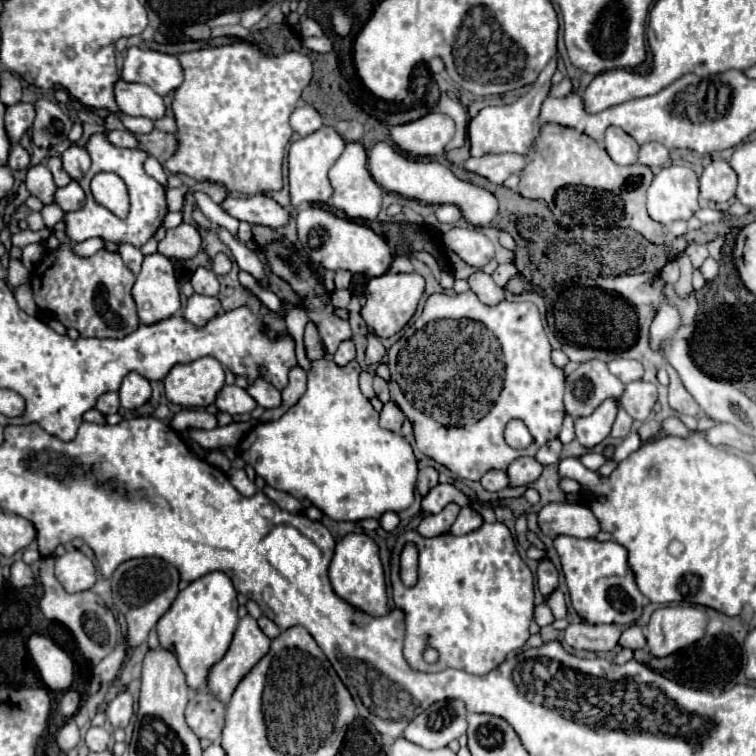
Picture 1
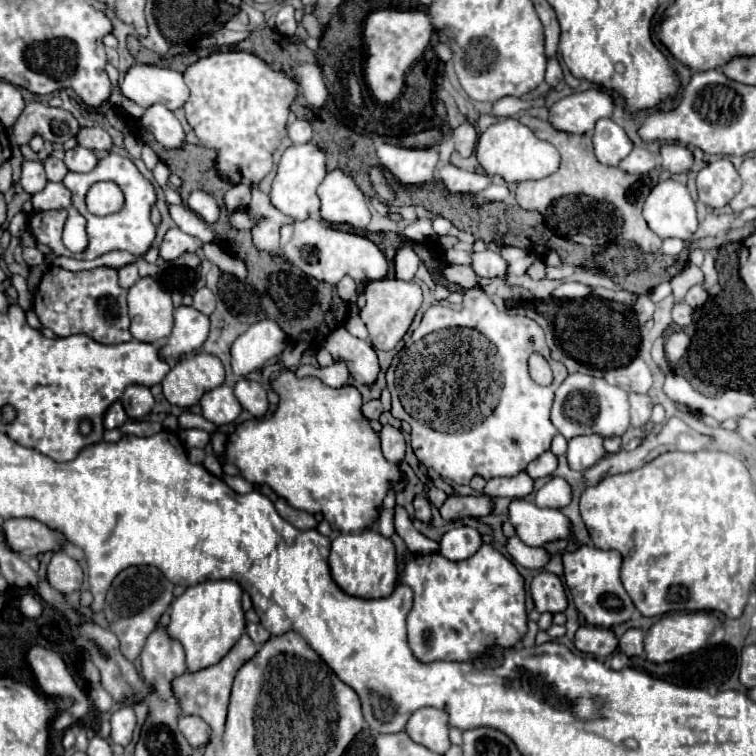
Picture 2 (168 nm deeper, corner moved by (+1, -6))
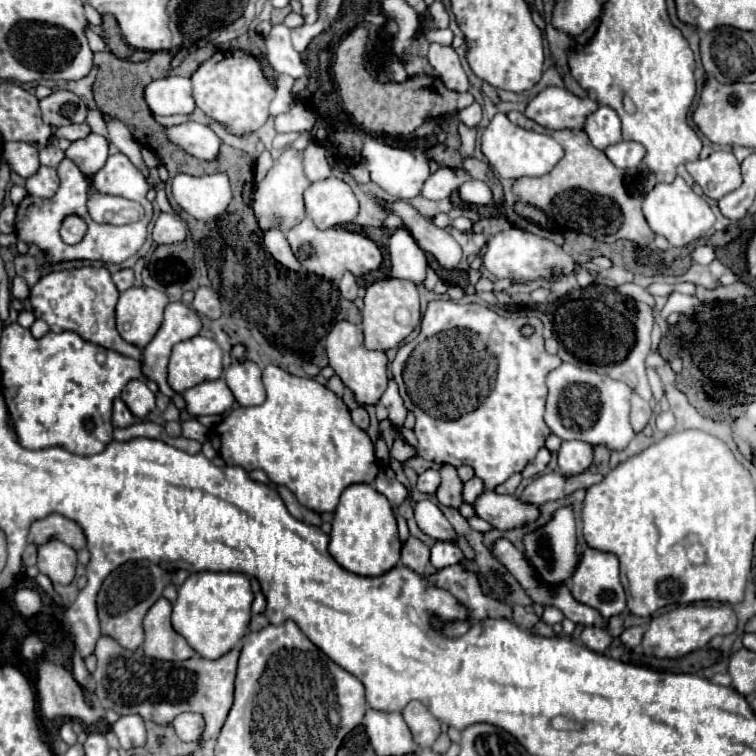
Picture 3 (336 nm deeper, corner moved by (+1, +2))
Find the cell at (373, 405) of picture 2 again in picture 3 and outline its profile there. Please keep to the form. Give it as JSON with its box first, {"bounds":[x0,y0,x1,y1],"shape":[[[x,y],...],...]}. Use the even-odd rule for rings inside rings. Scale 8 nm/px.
{"bounds":[351,407,369,431],"shape":[[[365,407],[353,409],[353,411],[351,411],[351,419],[353,419],[353,423],[355,423],[359,429],[363,429],[363,431],[369,427],[369,415],[367,415]]]}

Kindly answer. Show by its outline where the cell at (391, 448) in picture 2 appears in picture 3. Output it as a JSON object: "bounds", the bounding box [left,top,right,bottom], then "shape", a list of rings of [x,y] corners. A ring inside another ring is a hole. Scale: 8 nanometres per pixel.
{"bounds":[391,439,417,463],"shape":[[[397,439],[397,441],[393,443],[393,447],[391,447],[391,457],[397,459],[399,463],[405,463],[405,461],[413,459],[415,455],[417,455],[415,447],[411,447],[409,443],[405,443],[403,439]]]}

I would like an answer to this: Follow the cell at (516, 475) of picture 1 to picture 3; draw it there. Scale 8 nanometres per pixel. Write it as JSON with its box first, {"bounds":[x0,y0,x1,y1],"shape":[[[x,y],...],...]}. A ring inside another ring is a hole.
{"bounds":[461,477,485,503],"shape":[[[477,477],[465,481],[465,483],[463,483],[463,491],[461,491],[463,503],[473,503],[473,499],[477,499],[477,495],[479,495],[483,489],[485,489],[485,487],[483,487],[481,479],[477,479]]]}

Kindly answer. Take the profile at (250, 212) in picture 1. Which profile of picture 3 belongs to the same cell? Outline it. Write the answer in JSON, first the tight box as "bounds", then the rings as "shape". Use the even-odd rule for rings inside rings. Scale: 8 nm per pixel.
{"bounds":[263,231,303,273],"shape":[[[267,231],[263,243],[277,263],[281,263],[285,269],[289,269],[293,273],[303,273],[303,267],[299,265],[299,261],[291,253],[291,247],[289,247],[289,243],[281,231]]]}

